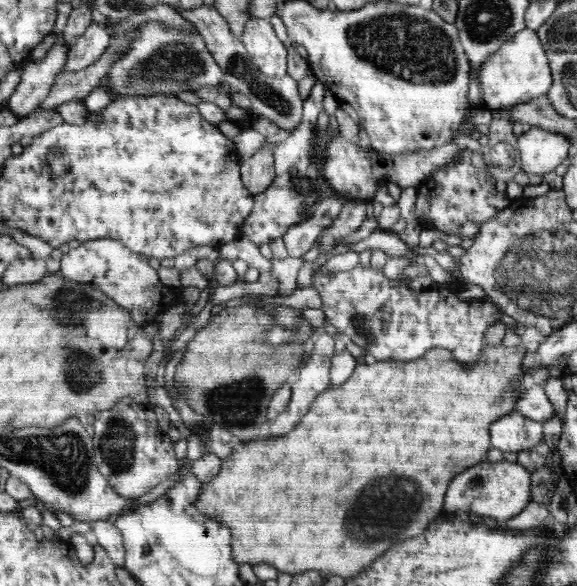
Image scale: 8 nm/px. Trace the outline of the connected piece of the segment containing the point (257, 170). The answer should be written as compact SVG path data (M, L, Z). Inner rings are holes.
M260 148L249 159L240 163L242 184L253 195L264 192L276 178L274 153L270 148Z

